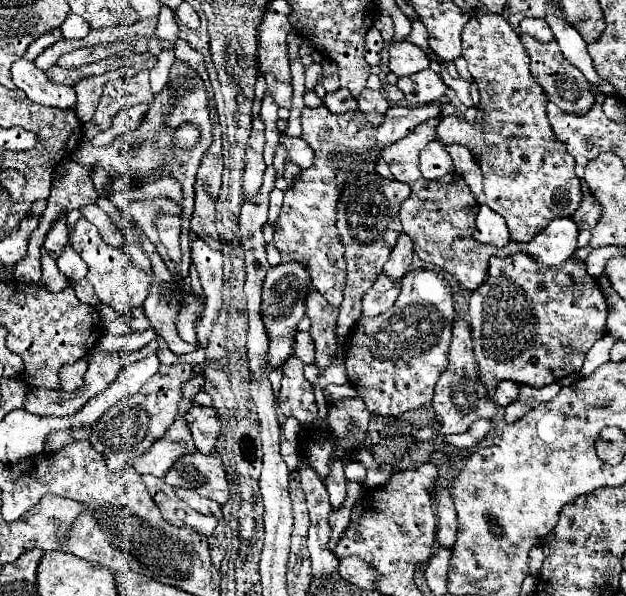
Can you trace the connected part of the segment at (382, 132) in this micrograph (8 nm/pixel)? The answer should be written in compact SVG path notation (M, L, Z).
M436 103L418 107L392 105L384 115L384 123L380 127L370 125L360 111L334 115L324 105L316 109L302 109L302 139L312 147L316 159L314 165L302 173L302 179L288 187L284 195L284 205L276 219L276 233L272 243L278 247L284 263L302 261L308 265L314 287L334 307L338 307L342 301L346 281L344 247L336 229L336 203L342 185L358 179L358 175L376 171L376 159L386 145L406 137L418 123L432 117L442 117L442 111Z

